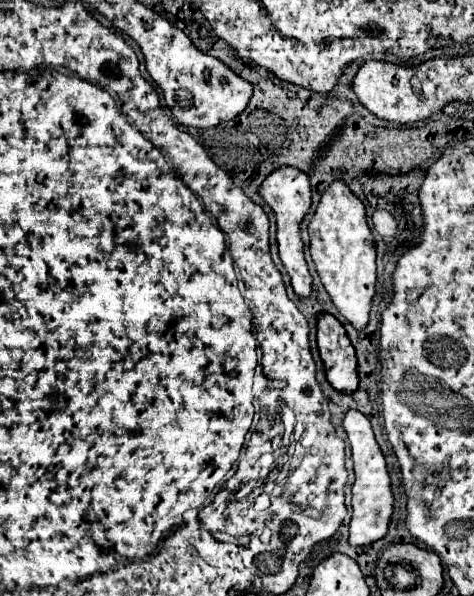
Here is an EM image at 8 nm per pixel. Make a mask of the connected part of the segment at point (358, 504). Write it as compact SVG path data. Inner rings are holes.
M347 410L343 420L343 430L349 438L353 462L355 462L355 484L353 484L353 518L349 522L349 544L351 546L367 546L385 536L391 512L393 512L393 494L391 480L385 468L385 458L381 454L379 444L375 442L371 424L365 414L359 410Z

